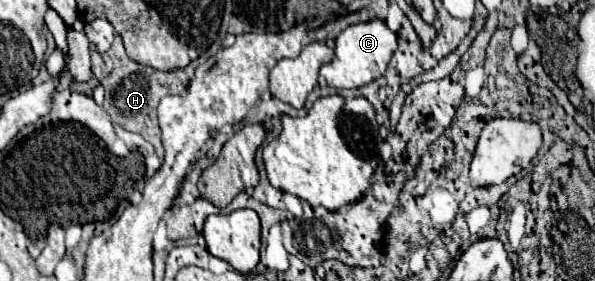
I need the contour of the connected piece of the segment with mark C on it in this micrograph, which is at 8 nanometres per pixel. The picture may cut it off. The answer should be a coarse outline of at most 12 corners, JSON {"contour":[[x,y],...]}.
{"contour":[[382,20],[338,34],[320,76],[360,88],[384,76],[398,46]]}

